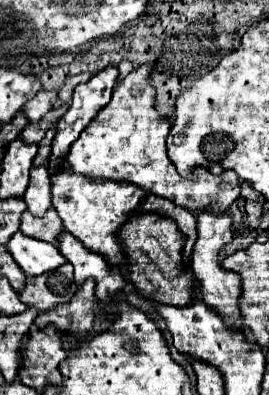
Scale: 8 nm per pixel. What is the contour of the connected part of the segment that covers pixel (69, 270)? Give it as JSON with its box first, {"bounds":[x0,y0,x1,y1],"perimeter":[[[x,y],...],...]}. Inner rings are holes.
{"bounds":[19,263,75,311],"perimeter":[[[69,263],[39,277],[27,277],[25,289],[19,293],[21,301],[27,307],[39,311],[49,311],[57,305],[63,305],[71,301],[73,295],[75,295],[75,281],[73,281],[73,267]]]}

